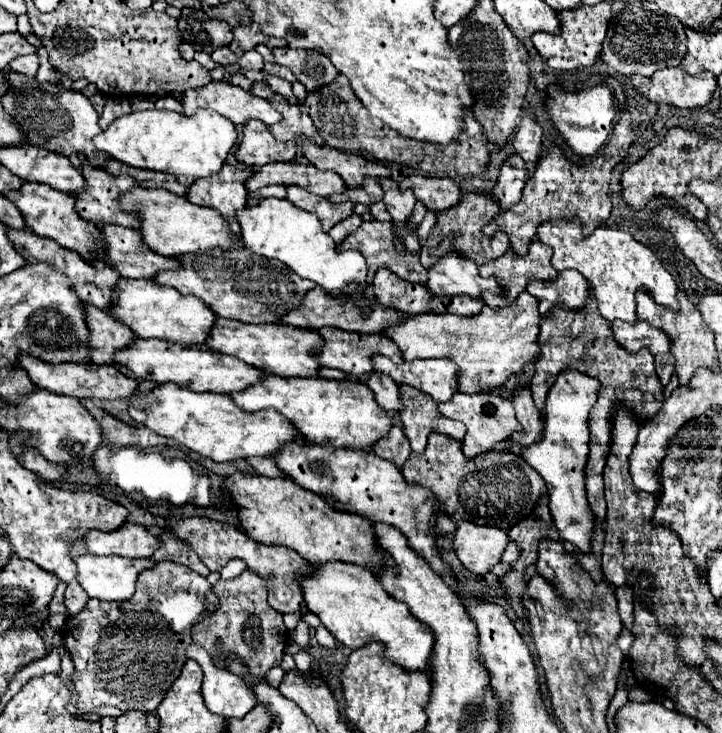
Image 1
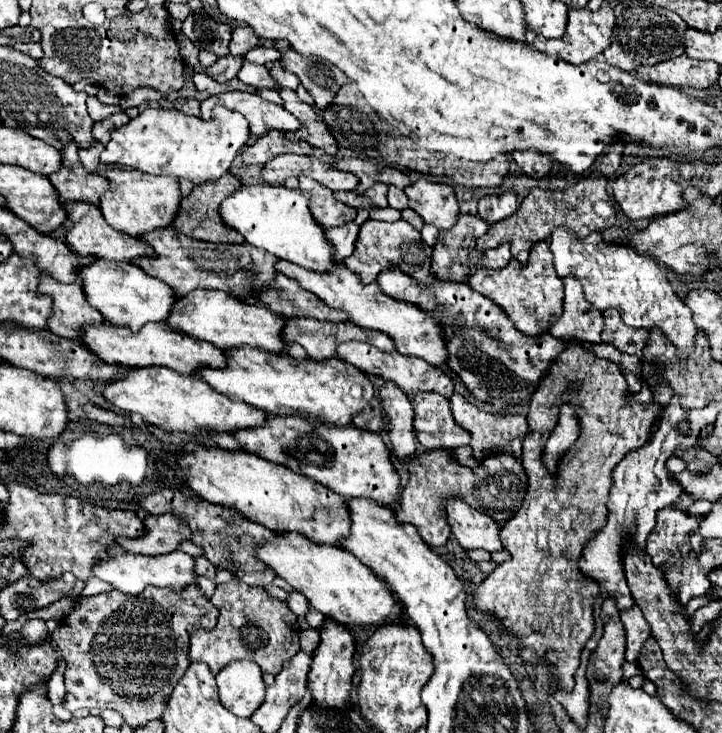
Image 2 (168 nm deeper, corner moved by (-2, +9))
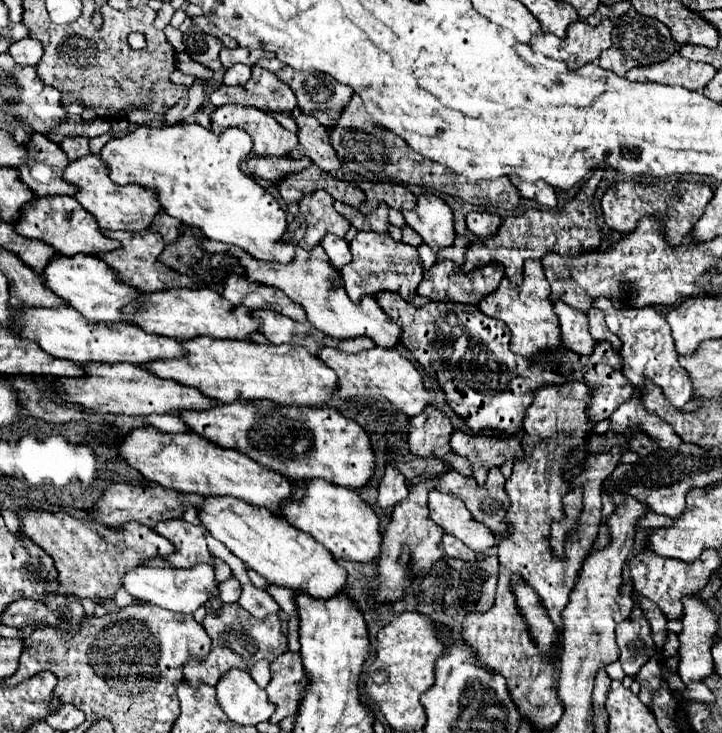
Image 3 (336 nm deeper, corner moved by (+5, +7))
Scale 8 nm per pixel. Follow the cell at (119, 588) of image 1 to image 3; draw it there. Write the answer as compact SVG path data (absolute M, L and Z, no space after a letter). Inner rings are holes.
M209 563L195 565L189 569L175 569L175 567L135 567L121 577L121 583L129 595L141 601L155 603L163 609L177 611L177 613L193 613L199 605L205 605L213 595L219 595L213 567Z

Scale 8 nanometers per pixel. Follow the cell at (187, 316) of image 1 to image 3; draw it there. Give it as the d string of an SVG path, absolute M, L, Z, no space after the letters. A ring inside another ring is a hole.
M85 253L75 257L63 257L63 255L53 257L45 269L45 283L53 293L65 299L73 309L77 309L91 323L127 321L129 313L125 313L125 307L139 297L139 289L123 283L113 267L109 267L99 257L85 255Z

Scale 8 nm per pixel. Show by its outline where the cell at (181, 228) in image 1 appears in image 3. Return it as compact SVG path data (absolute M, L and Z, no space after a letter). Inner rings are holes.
M87 155L77 161L71 161L63 173L63 179L79 187L75 199L97 219L101 229L123 229L123 231L145 231L151 227L153 217L161 211L155 189L143 185L115 185L107 177L107 169L97 155Z

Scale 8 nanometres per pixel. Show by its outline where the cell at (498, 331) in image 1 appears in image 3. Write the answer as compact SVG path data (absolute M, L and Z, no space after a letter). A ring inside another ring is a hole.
M205 239L205 251L209 251L209 253L229 251L231 255L239 257L239 263L247 269L247 279L281 289L287 297L291 297L293 301L303 305L303 309L307 313L307 321L313 327L317 327L319 331L331 335L331 337L349 339L349 337L357 337L357 335L367 335L375 341L375 345L381 345L387 349L403 347L399 325L395 321L391 321L391 317L379 307L375 297L365 295L361 299L361 303L353 303L349 299L349 295L345 293L345 287L341 283L339 269L331 265L331 261L321 245L315 245L311 251L297 247L297 259L291 265L259 261L259 259L251 257L249 253L243 253L241 249L235 249L231 245L227 247L227 245L211 241L211 239Z

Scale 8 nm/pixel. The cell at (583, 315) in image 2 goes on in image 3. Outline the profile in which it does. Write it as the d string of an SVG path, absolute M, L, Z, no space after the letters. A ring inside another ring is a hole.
M561 299L553 303L553 309L559 317L559 329L561 329L561 341L565 347L573 349L575 353L581 355L591 355L595 341L589 335L589 325L587 325L587 315L579 309L569 307Z

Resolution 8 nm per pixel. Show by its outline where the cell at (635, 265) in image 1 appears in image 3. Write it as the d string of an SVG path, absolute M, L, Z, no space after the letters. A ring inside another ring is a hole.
M607 297L595 299L593 307L599 307L605 313L609 313L609 317L605 317L607 327L611 329L611 333L615 333L623 341L623 347L621 347L623 375L635 387L643 387L643 379L649 377L655 385L659 385L663 389L665 397L677 409L683 409L683 405L687 401L691 401L691 397L693 397L693 387L691 387L691 377L689 377L687 369L683 369L679 365L679 353L675 351L671 329L667 325L665 313L659 307L655 307L655 305L633 307L633 305L625 303L621 307L615 307L611 303L611 299L607 299ZM611 313L613 313L613 317L611 317Z

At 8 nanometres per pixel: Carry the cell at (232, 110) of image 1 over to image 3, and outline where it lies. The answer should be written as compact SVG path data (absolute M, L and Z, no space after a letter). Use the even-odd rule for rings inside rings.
M223 105L211 113L211 131L241 127L253 139L255 155L287 155L297 145L297 135L281 127L267 111L243 105Z

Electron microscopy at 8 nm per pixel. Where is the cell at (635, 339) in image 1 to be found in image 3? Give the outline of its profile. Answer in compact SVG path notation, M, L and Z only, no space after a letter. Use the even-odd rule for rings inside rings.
M589 309L589 333L593 335L595 341L609 341L615 351L620 351L622 343L617 335L612 334L607 325L605 325L605 317L601 311L597 309Z

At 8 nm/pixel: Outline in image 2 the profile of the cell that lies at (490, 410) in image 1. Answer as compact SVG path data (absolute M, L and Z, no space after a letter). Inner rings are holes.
M458 393L450 397L450 407L454 421L470 433L470 447L474 449L474 457L478 461L490 457L492 453L508 451L514 437L524 437L530 433L526 417L494 417L480 411Z

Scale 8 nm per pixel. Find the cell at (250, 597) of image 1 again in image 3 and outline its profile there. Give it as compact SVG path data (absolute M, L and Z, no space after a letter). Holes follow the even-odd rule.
M227 603L221 605L219 611L207 613L203 627L211 637L211 651L207 657L189 657L185 661L183 665L185 681L203 681L207 685L215 685L219 677L225 673L225 669L231 667L251 669L257 661L267 659L271 663L281 653L287 651L287 635L283 635L281 619L275 613L257 619L249 611L245 611L239 603Z

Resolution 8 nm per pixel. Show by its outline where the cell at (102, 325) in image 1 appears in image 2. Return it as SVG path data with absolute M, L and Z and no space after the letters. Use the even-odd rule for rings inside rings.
M44 275L38 281L38 293L52 299L52 317L48 319L48 329L58 337L76 339L80 337L78 329L82 323L102 323L104 317L92 309L84 297L84 291L78 281L58 283L50 275Z

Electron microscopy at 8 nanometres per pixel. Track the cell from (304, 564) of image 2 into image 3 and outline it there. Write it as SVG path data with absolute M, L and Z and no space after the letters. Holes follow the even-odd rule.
M207 497L199 507L199 519L215 539L271 585L301 591L315 599L331 599L349 589L347 571L327 549L323 549L323 545L311 539L309 533L291 527L283 517L267 513L267 509L247 505L237 497Z

